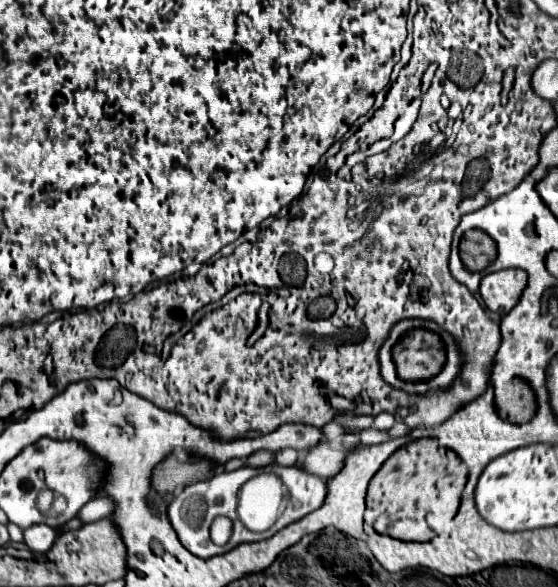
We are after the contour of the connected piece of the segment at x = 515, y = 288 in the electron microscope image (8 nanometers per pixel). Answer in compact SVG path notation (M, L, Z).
M508 268L486 274L480 282L480 294L486 308L494 314L508 314L528 284L528 274L520 268Z

